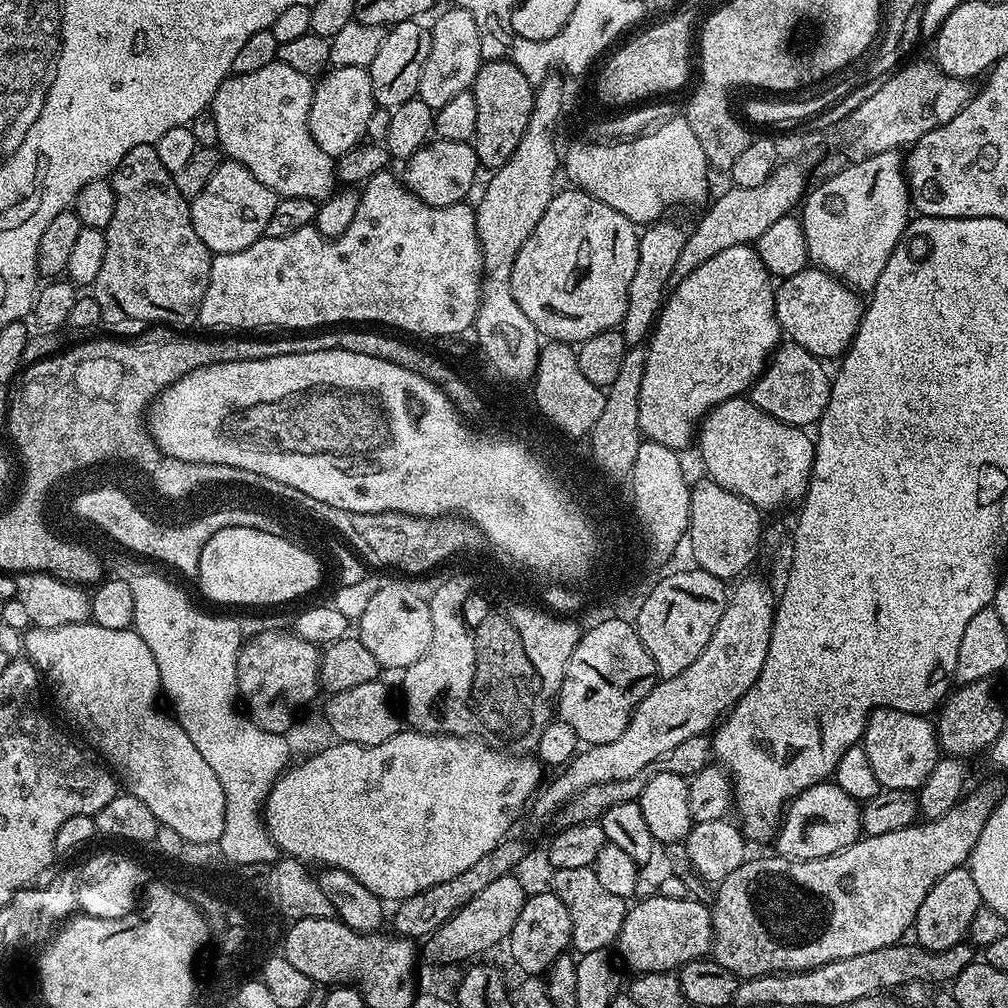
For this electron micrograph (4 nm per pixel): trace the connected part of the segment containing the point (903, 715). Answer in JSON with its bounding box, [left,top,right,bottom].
[862,708,942,792]

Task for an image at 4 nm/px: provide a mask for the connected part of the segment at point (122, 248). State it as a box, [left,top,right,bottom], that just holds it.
[90,144,213,328]

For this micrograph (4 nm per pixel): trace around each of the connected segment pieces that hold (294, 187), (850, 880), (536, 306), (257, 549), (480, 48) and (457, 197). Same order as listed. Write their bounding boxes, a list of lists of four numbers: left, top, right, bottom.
[[210,62,338,202],[710,784,1002,978],[510,190,640,346],[198,526,320,604],[418,8,485,110],[402,139,482,208]]

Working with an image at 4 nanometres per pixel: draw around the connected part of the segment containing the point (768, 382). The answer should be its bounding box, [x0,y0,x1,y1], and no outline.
[750,342,832,429]

